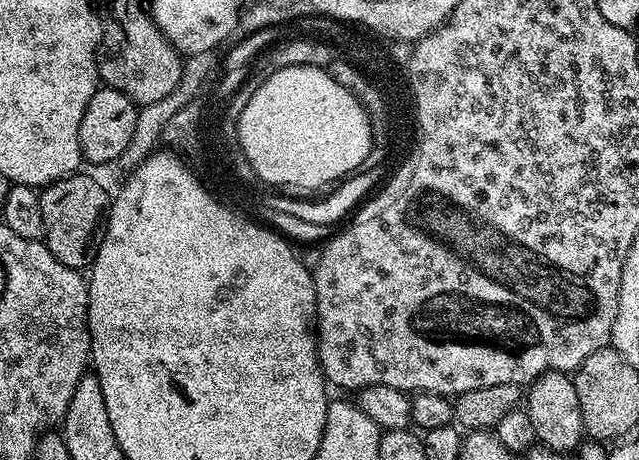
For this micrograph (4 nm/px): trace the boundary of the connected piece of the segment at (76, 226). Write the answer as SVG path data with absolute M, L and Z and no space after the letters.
M75 172L50 183L39 193L40 212L44 212L44 239L46 247L68 268L79 272L85 271L94 262L94 257L98 251L98 245L102 243L102 237L106 234L106 222L110 219L110 204L112 201L111 191L106 191L94 178L89 178L83 172Z

